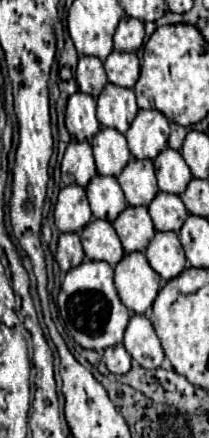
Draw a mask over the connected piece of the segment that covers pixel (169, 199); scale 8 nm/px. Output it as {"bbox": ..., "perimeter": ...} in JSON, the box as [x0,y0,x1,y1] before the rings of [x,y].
{"bbox":[149,192,189,232],"perimeter":[[[159,192],[149,204],[149,216],[157,232],[179,232],[189,214],[179,196]]]}

